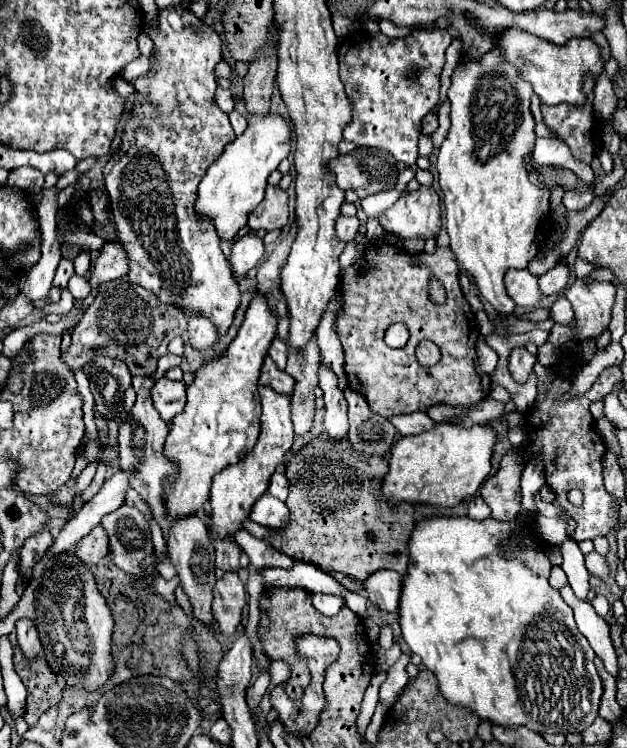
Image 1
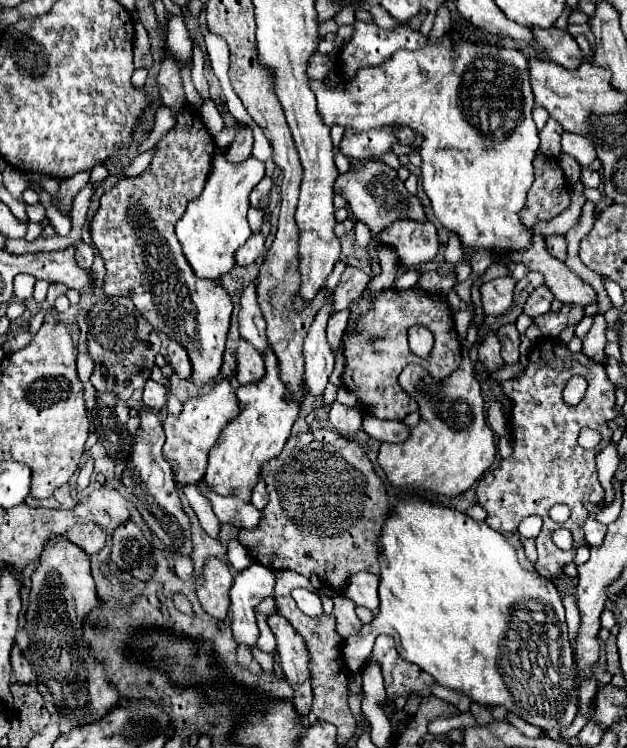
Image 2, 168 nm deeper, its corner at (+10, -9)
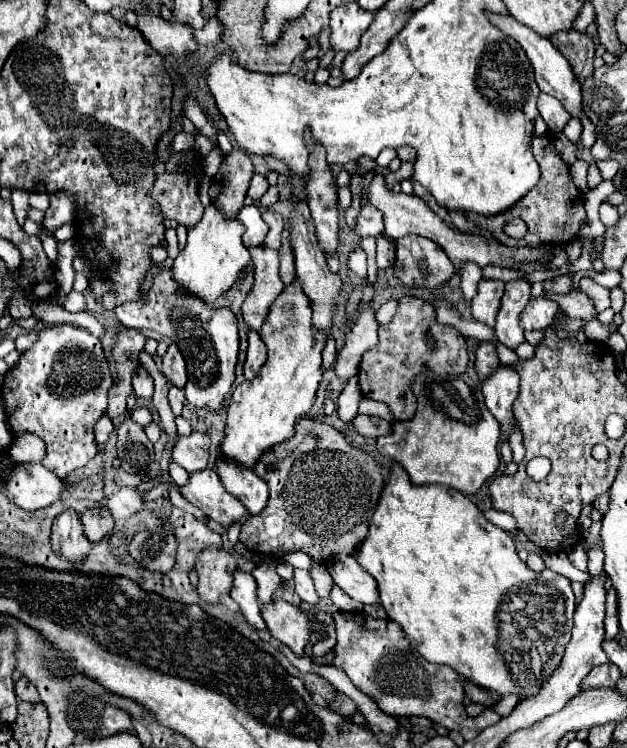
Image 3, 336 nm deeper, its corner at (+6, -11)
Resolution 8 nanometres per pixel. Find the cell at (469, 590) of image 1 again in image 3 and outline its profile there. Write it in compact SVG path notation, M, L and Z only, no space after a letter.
M392 463L368 535L354 557L376 579L388 619L400 623L406 637L430 663L450 665L464 679L500 695L518 693L522 697L538 691L562 661L576 609L570 579L550 569L534 573L520 561L510 533L492 525L460 491L446 485L412 485L408 473Z

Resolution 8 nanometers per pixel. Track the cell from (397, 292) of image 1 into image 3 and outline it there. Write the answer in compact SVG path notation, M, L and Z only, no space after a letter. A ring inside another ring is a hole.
M402 297L398 301L398 311L394 319L378 329L378 337L378 345L364 353L358 377L362 385L362 395L386 403L396 421L406 421L416 411L416 397L410 387L412 381L420 375L422 367L426 367L428 371L466 371L466 339L458 333L456 327L440 325L436 321L434 307L418 297ZM426 335L434 339L434 345L424 341Z

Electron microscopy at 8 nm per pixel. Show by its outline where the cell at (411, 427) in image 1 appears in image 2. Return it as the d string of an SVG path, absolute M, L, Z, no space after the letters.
M366 415L362 423L362 431L382 443L402 443L410 437L410 427L402 421L382 421Z

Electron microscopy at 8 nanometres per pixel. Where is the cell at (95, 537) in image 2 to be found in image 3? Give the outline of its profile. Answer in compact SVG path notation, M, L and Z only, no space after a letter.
M88 509L82 515L82 525L86 537L96 543L98 539L106 537L114 529L114 517L110 515L110 509Z

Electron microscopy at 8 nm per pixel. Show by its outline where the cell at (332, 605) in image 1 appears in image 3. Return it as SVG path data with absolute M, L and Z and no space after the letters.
M294 569L294 585L296 585L294 589L296 589L296 593L300 595L302 601L306 601L310 605L318 603L318 595L314 591L310 571L306 571L306 569Z

